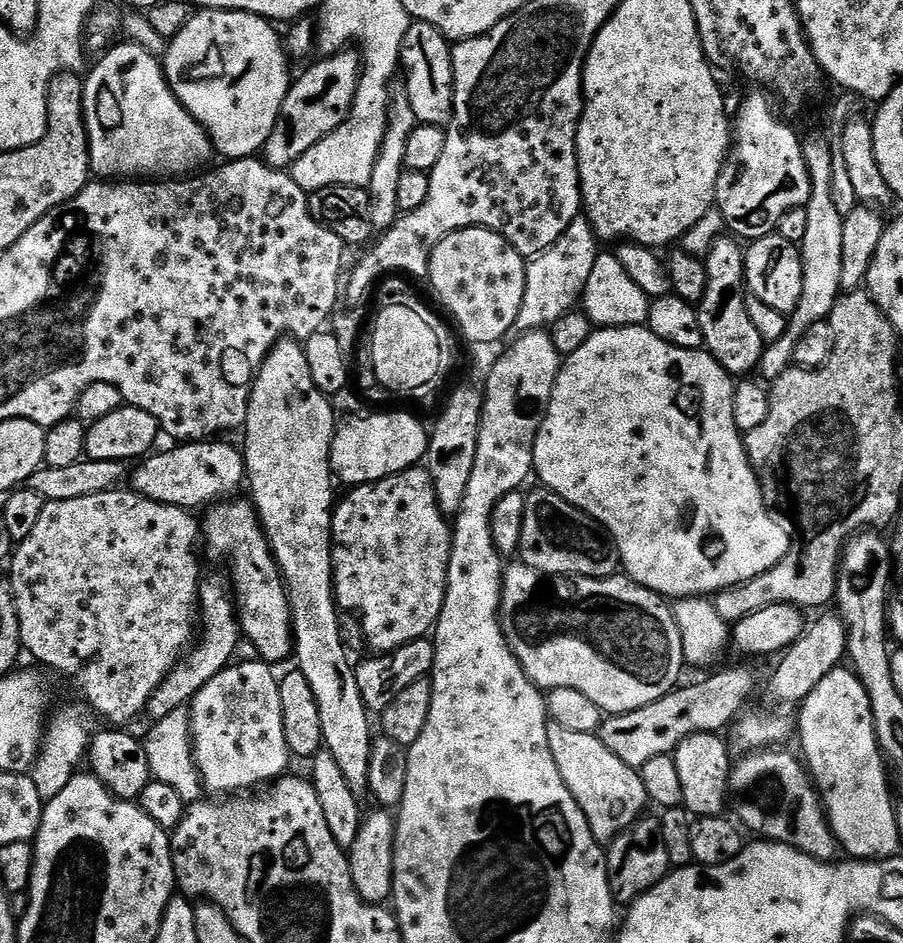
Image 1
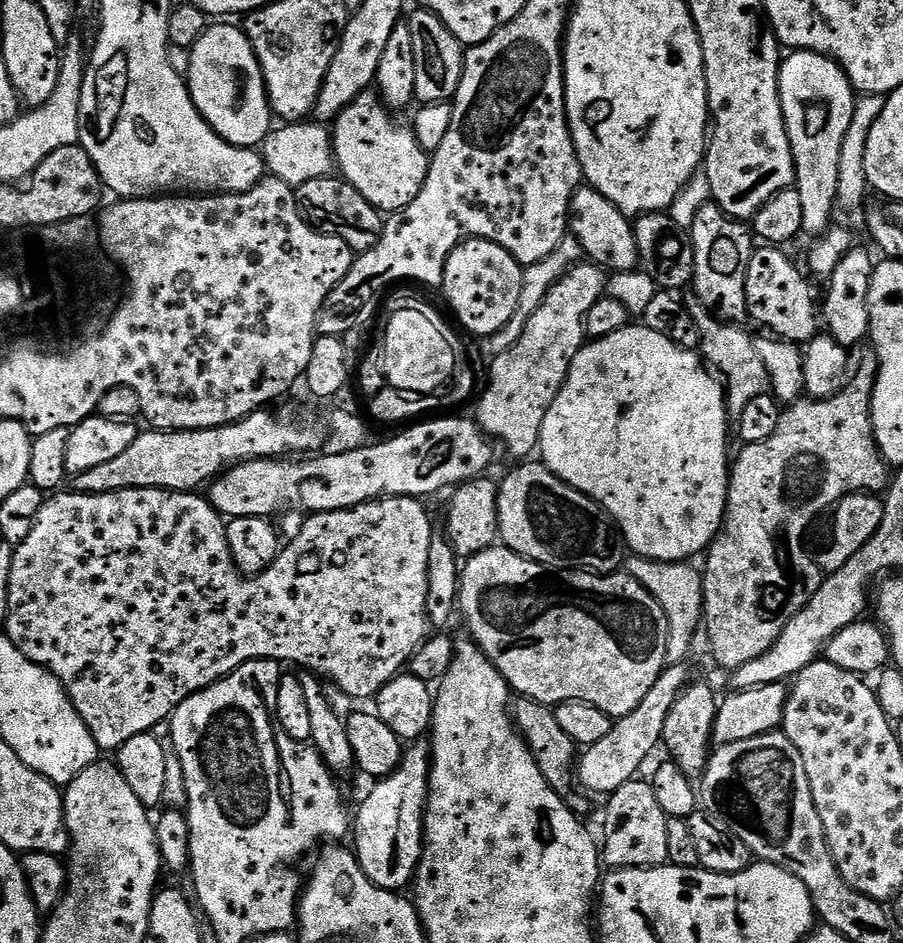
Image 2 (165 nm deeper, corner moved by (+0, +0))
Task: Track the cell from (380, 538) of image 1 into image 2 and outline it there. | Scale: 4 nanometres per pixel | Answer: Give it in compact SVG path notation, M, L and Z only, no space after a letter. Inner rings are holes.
M127 488L85 496L75 490L60 490L45 499L42 510L38 510L38 518L34 518L34 530L30 530L27 538L15 545L14 566L10 570L10 614L3 631L26 658L56 676L100 750L119 750L123 744L130 742L130 738L156 730L188 696L193 696L201 688L209 688L236 668L241 668L248 660L297 664L297 669L314 672L329 685L337 684L346 695L356 700L371 701L380 693L382 686L386 686L386 682L405 671L417 648L430 636L426 610L426 566L430 562L430 538L434 525L424 504L423 499L414 496L383 496L380 500L371 500L356 508L309 515L300 533L281 547L276 561L257 576L247 577L236 569L230 554L225 517L217 512L207 498L195 491Z

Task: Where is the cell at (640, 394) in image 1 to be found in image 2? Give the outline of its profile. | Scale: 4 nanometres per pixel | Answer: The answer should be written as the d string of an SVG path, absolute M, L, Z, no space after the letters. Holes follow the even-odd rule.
M629 326L618 330L618 334L610 334L601 340L585 343L584 347L578 350L562 390L554 398L550 410L546 410L546 418L542 422L540 431L538 456L552 473L562 478L562 482L574 486L574 490L579 492L586 490L589 498L600 504L601 508L616 521L617 528L624 535L625 545L635 555L642 556L646 560L660 560L664 564L678 564L691 561L693 559L691 556L698 555L700 551L701 555L721 531L722 521L728 511L728 477L730 475L730 452L728 456L730 424L728 428L728 423L730 423L730 417L726 389L693 349L678 346L670 342L670 338L662 338L662 334L649 328Z

